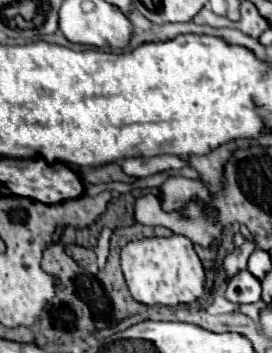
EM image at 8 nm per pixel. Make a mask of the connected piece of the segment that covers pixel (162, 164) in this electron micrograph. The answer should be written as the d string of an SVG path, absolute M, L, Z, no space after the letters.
M153 156L153 158L127 158L121 162L121 168L127 176L133 178L147 178L155 172L163 172L163 170L179 170L183 168L187 162L179 156Z

